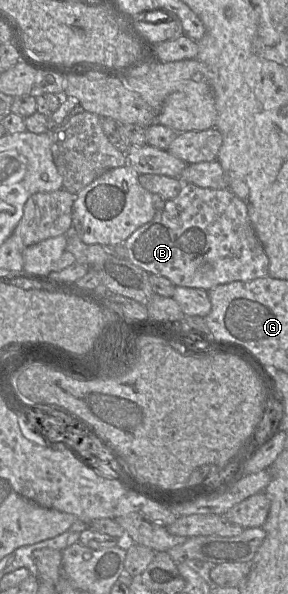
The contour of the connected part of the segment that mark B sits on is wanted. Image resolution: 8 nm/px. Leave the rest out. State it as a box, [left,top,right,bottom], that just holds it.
[123,184,269,291]

